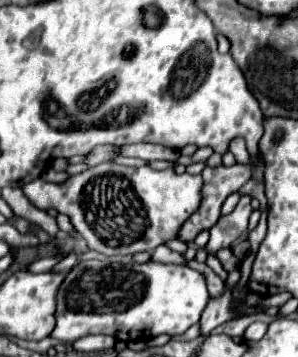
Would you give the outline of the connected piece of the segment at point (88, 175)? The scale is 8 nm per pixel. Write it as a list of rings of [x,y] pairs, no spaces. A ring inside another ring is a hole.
[[[104,162],[72,176],[64,184],[50,184],[38,178],[22,190],[34,206],[42,210],[56,208],[58,212],[68,214],[90,250],[106,256],[126,256],[146,250],[152,252],[156,246],[178,236],[182,222],[186,222],[202,202],[202,176],[186,172],[176,174],[172,168],[126,168]]]

